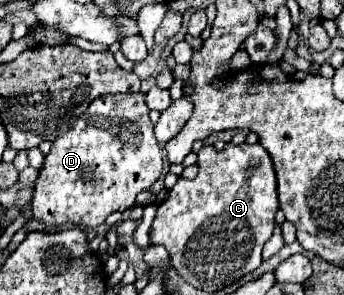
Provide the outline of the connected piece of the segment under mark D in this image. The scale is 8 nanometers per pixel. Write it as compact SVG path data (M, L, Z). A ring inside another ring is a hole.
M144 92L98 96L84 116L80 116L64 136L52 142L52 150L38 172L32 196L32 212L38 222L46 226L66 226L66 222L70 222L84 230L94 230L104 224L108 214L132 208L138 192L148 190L158 180L162 172L162 154L154 138L154 126L150 122L150 110L144 96Z

